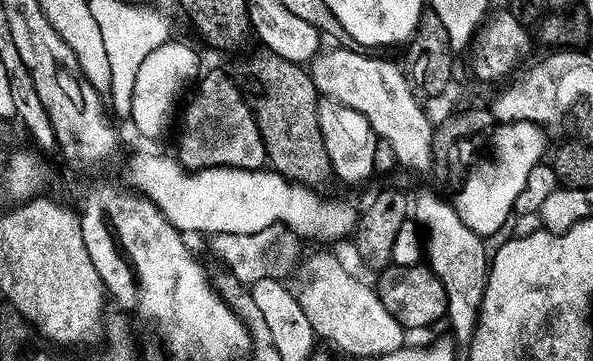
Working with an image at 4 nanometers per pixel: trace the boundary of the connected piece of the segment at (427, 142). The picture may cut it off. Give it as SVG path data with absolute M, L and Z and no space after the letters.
M336 49L314 59L310 74L319 94L334 97L346 105L345 108L365 116L376 135L385 138L384 141L395 151L397 162L402 167L429 174L433 170L435 126L420 107L407 74L403 68L401 71L380 55L351 50Z

